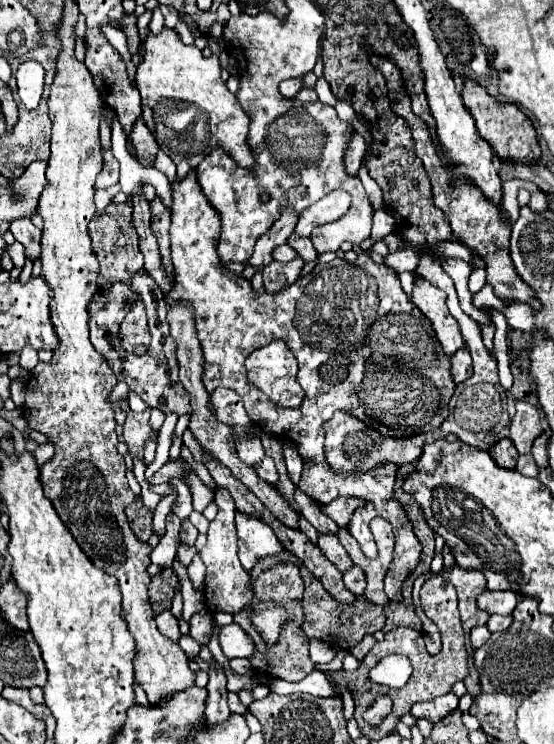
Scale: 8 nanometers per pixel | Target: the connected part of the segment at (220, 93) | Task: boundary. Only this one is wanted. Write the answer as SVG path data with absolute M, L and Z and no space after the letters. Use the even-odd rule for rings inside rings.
M164 28L162 34L146 38L144 58L136 70L136 88L142 94L142 118L160 150L174 160L180 180L216 148L222 148L240 168L252 170L256 164L256 156L248 146L250 118L226 82L220 80L219 54L225 43L210 38L209 47L212 54L204 58L196 46L184 46L174 30ZM186 102L204 112L186 112Z

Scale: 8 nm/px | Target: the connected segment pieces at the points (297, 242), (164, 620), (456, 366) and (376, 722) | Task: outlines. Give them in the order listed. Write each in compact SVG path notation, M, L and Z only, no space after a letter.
M292 234L292 236L288 236L288 244L298 252L298 256L302 256L306 262L310 262L310 260L316 260L316 256L318 256L318 252L314 250L314 246L312 246L312 240L308 238L308 236L300 236L300 234Z
M164 610L162 614L156 616L156 624L158 624L158 630L172 642L178 644L180 640L180 630L178 630L178 620L170 614L170 610Z
M464 346L462 352L456 352L452 356L452 378L456 384L462 384L470 376L472 376L472 358L470 358L468 348Z
M380 696L374 700L374 704L370 704L370 708L364 712L364 720L370 726L380 726L382 720L390 714L392 710L392 700L388 696Z

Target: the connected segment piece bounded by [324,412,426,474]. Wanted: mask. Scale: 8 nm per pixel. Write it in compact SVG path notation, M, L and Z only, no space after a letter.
M336 412L330 422L326 422L326 456L330 466L336 472L350 474L352 470L366 472L378 464L384 462L394 462L394 464L406 464L406 462L416 462L422 456L422 448L426 444L426 436L418 434L412 438L382 438L378 432L372 428L366 428L360 420L354 420L352 416L344 412Z

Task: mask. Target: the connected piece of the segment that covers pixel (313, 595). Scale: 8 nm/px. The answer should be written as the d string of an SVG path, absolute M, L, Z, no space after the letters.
M298 564L298 566L300 566L300 572L302 572L302 578L304 578L304 584L306 584L302 606L304 606L304 612L306 612L304 632L310 638L328 642L328 644L332 644L332 646L336 646L340 650L350 652L362 640L364 634L368 634L368 632L374 634L376 630L384 628L382 606L376 606L376 604L368 601L365 596L357 597L352 606L338 604L336 600L330 600L328 592L322 588L322 584L312 576L312 572L306 566L302 566L302 564Z

